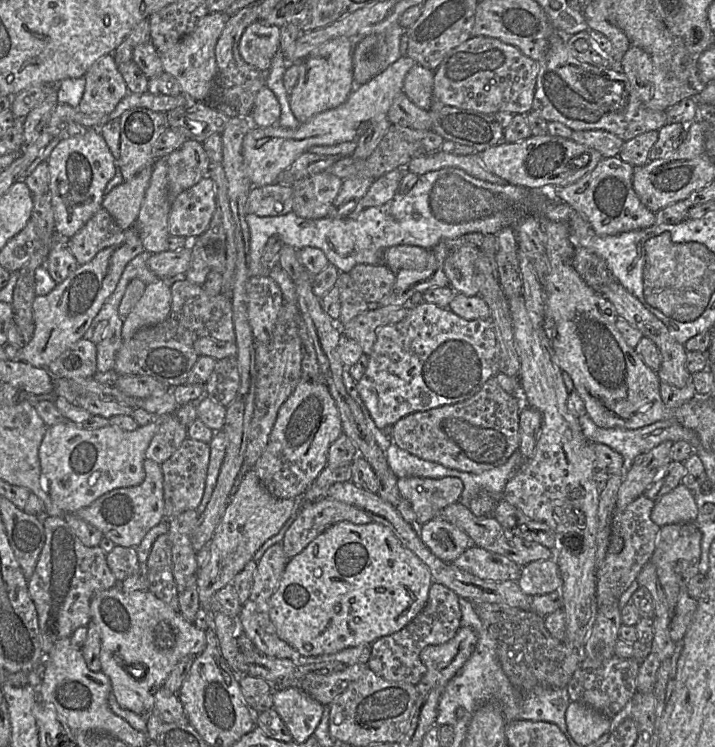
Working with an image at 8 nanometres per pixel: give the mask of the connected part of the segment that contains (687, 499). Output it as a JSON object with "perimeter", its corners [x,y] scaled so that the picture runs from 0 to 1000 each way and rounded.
{"perimeter":[[[954,647],[920,669],[910,685],[910,695],[922,705],[945,701],[968,700],[973,696],[976,680],[971,661]]]}

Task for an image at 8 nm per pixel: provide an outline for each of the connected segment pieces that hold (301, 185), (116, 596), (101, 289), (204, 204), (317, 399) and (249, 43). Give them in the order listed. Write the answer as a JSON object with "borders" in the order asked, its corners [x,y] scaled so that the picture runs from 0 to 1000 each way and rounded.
{"borders":[[[[446,230],[408,248],[408,282],[425,293],[449,293],[460,288],[480,241],[457,230]]],[[[161,782],[158,787],[141,791],[127,803],[126,821],[127,831],[138,841],[141,898],[155,913],[155,926],[171,949],[196,959],[206,959],[213,953],[217,929],[227,921],[243,893],[260,878],[277,878],[288,866],[287,845],[263,833],[252,818],[243,818],[208,790],[175,793],[168,782]]],[[[187,304],[173,309],[168,325],[144,333],[123,352],[109,356],[70,392],[50,396],[45,407],[48,447],[43,456],[24,471],[21,482],[52,493],[66,493],[101,461],[116,452],[129,430],[161,390],[178,353],[203,336]]],[[[290,234],[241,268],[235,293],[236,313],[263,320],[278,317],[290,308],[301,280],[301,246]]],[[[422,502],[413,522],[393,542],[375,594],[352,628],[358,629],[365,647],[386,667],[420,669],[457,624],[460,600],[478,580],[476,554],[457,515]]],[[[357,28],[340,43],[334,71],[345,86],[373,96],[390,63],[392,36]]]]}

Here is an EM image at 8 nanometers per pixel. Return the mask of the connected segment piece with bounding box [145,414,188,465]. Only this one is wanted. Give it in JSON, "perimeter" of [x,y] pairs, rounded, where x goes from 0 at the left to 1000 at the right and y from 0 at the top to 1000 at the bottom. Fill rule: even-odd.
{"perimeter":[[[246,556],[232,557],[214,584],[203,610],[225,622],[252,600],[262,585],[263,573],[252,566]]]}

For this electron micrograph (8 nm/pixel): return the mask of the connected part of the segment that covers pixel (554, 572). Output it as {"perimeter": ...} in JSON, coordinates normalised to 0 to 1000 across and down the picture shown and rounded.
{"perimeter":[[[776,748],[747,751],[729,760],[723,782],[731,794],[748,798],[783,791],[786,774]]]}

